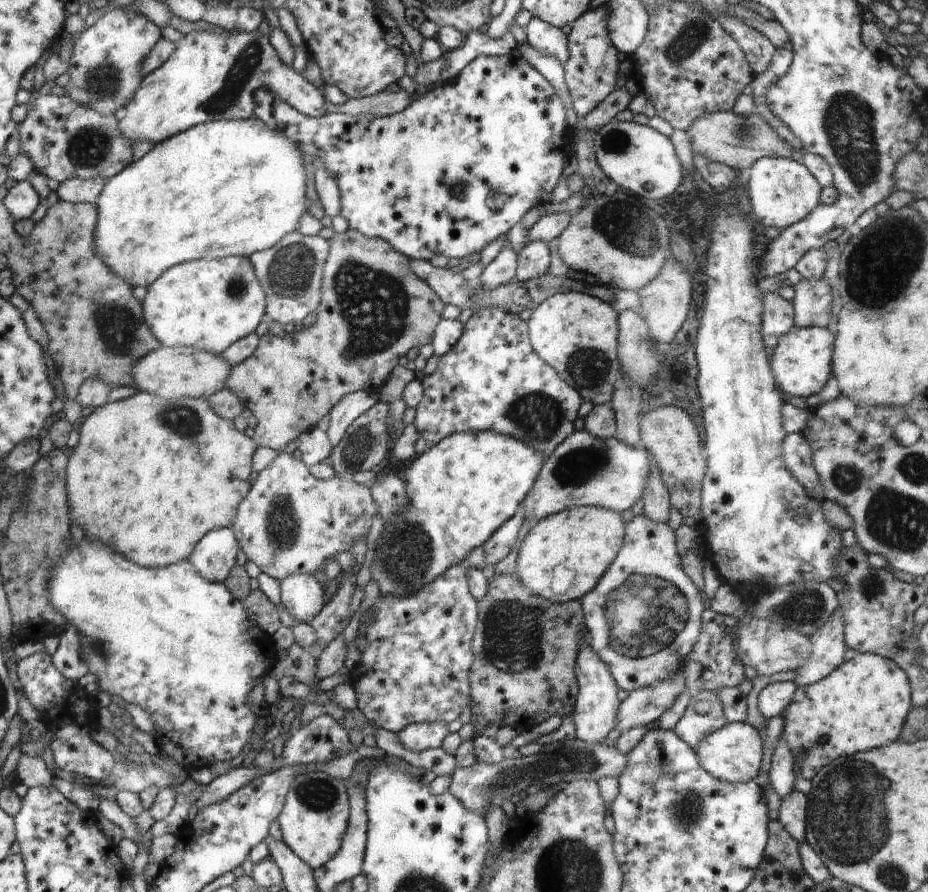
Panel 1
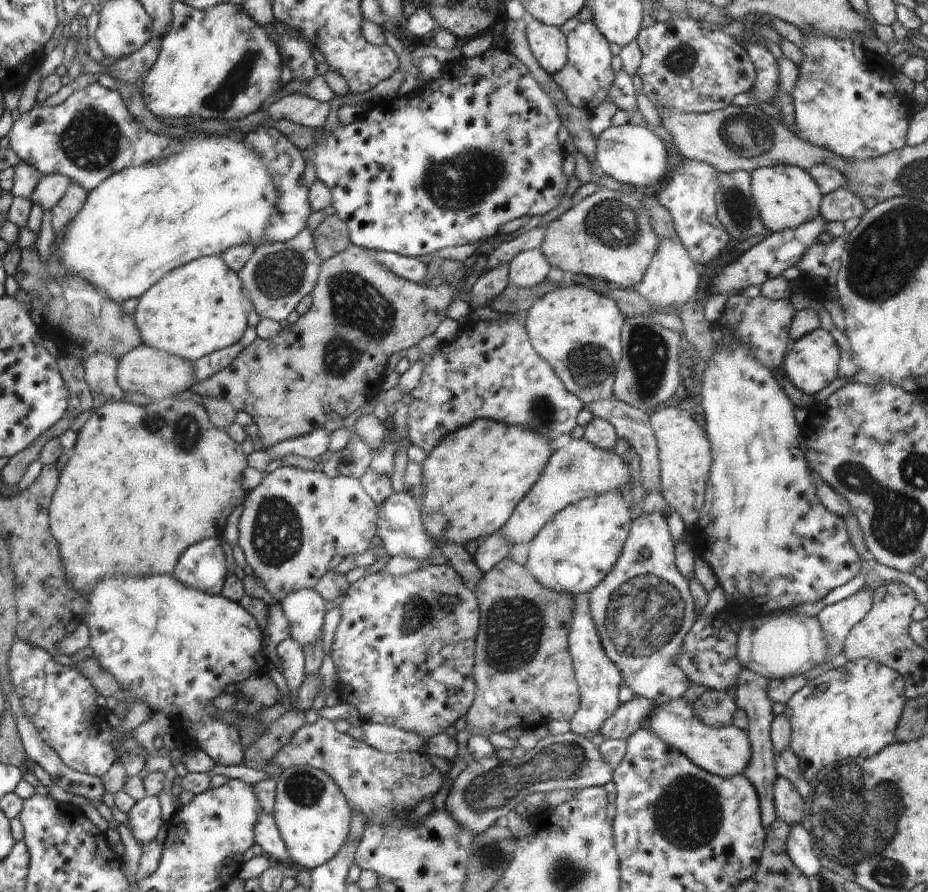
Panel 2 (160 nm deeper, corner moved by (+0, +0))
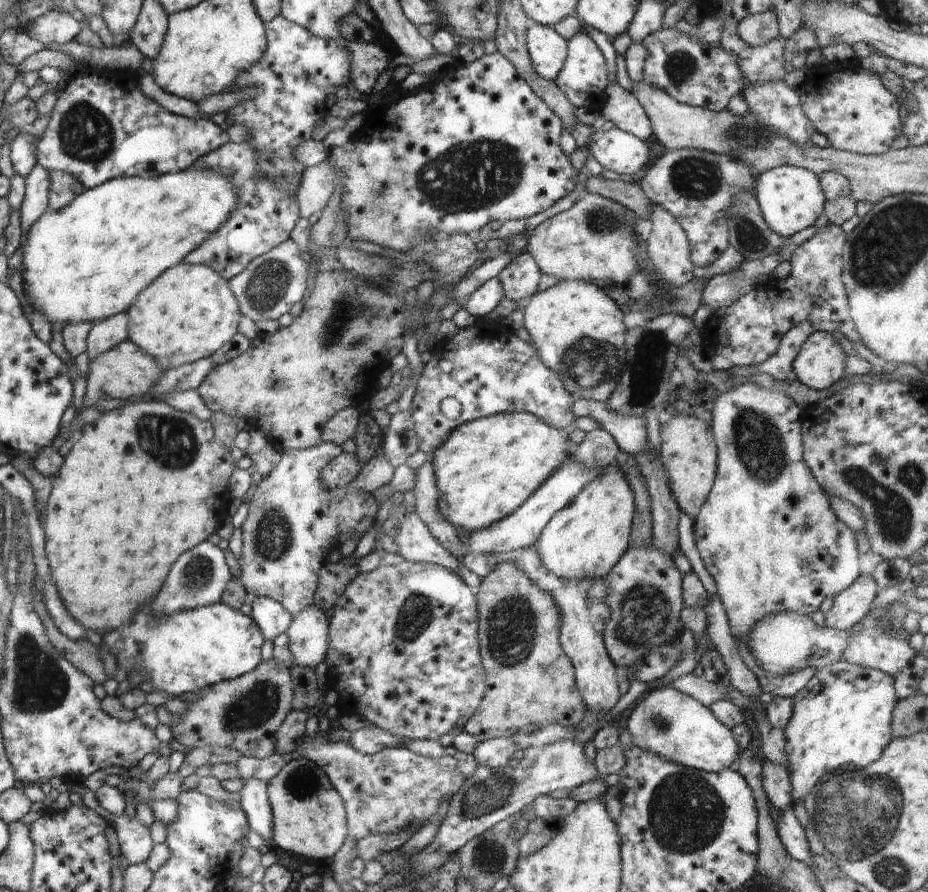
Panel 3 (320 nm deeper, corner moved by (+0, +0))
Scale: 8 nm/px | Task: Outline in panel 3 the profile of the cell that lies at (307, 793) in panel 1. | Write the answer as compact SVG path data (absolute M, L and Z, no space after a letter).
M305 757L291 760L268 782L268 798L274 815L273 847L290 852L302 862L320 860L334 856L347 837L346 813L343 800L332 786L328 775L315 762Z

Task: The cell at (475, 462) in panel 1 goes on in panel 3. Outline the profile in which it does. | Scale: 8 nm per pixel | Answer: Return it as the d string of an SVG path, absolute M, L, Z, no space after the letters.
M529 412L495 414L457 426L446 442L430 456L435 470L440 512L448 522L461 526L464 534L499 523L522 506L572 456L568 452L568 435L565 428L554 428Z

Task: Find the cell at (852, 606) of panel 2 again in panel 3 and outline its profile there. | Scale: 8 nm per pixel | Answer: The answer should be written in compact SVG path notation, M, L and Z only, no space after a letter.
M858 575L858 578L833 596L833 604L826 616L830 628L847 629L858 625L870 612L870 604L879 592L871 575Z

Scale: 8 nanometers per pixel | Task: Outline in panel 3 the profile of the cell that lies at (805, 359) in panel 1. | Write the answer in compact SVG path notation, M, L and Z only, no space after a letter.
M812 331L793 362L797 379L816 390L826 390L838 382L846 374L846 367L846 353L826 331Z

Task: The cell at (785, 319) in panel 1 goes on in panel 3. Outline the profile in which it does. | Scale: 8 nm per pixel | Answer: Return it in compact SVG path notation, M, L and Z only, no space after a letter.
M830 222L823 227L818 227L814 235L797 246L790 260L790 274L779 283L778 292L774 290L752 287L746 294L735 300L730 306L713 312L712 317L706 322L705 328L700 331L705 336L701 346L704 354L712 364L713 370L727 370L732 366L755 366L772 357L778 350L782 337L797 324L808 322L813 331L842 332L852 342L862 342L856 330L854 321L849 313L849 298L841 281L843 246L847 234L841 226L832 225Z

